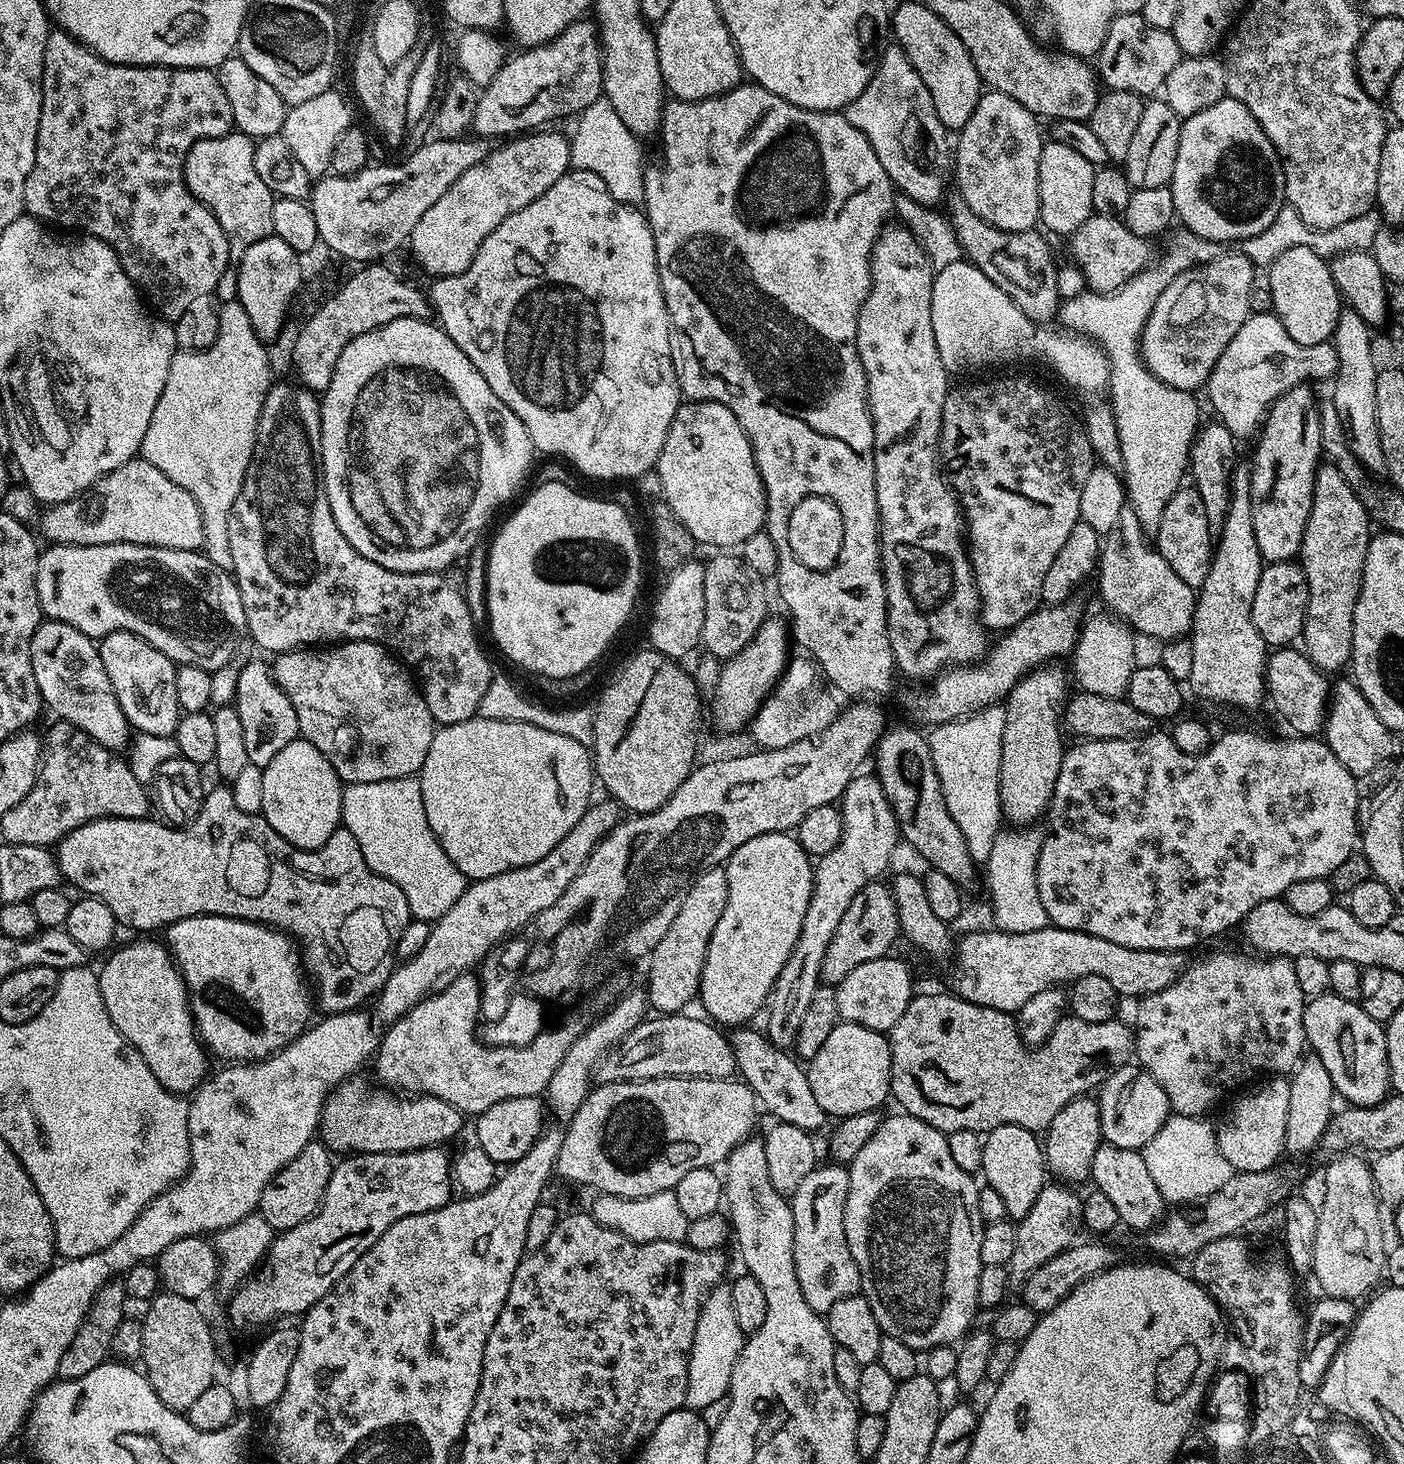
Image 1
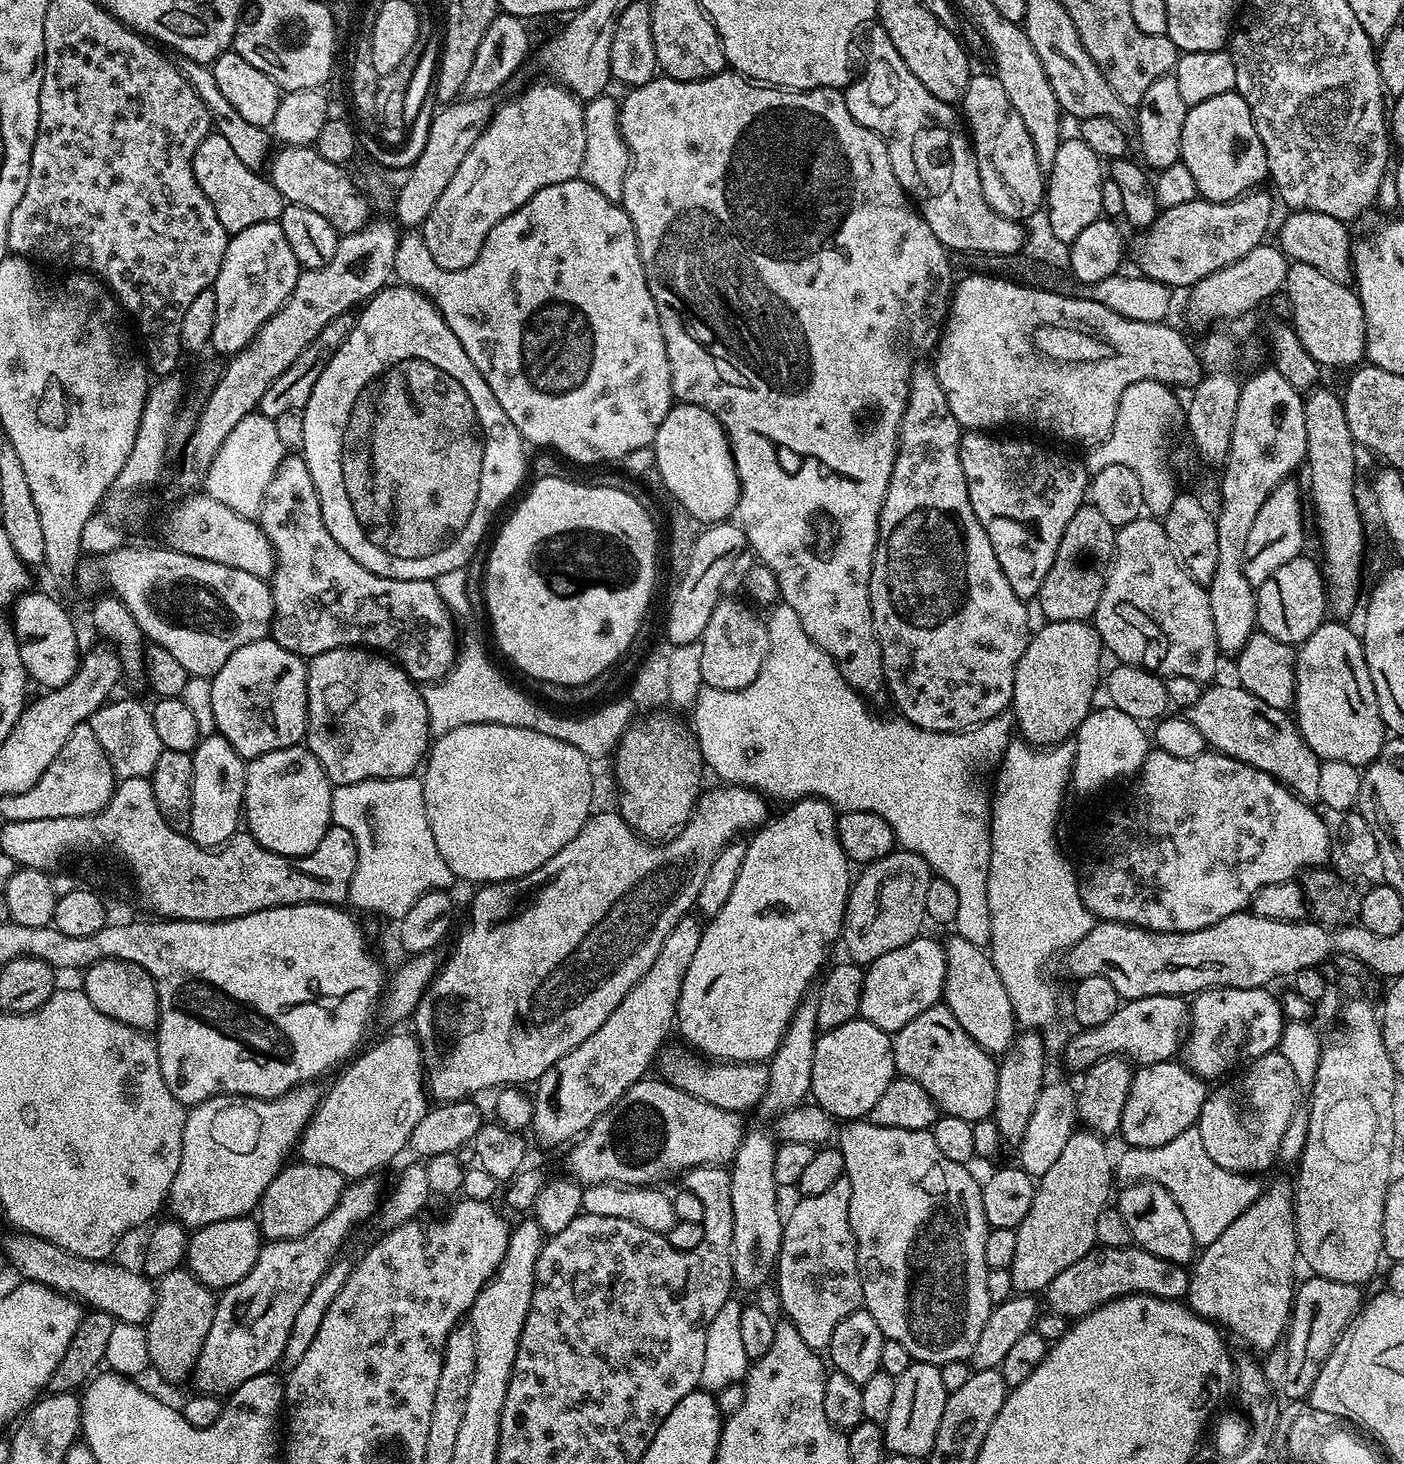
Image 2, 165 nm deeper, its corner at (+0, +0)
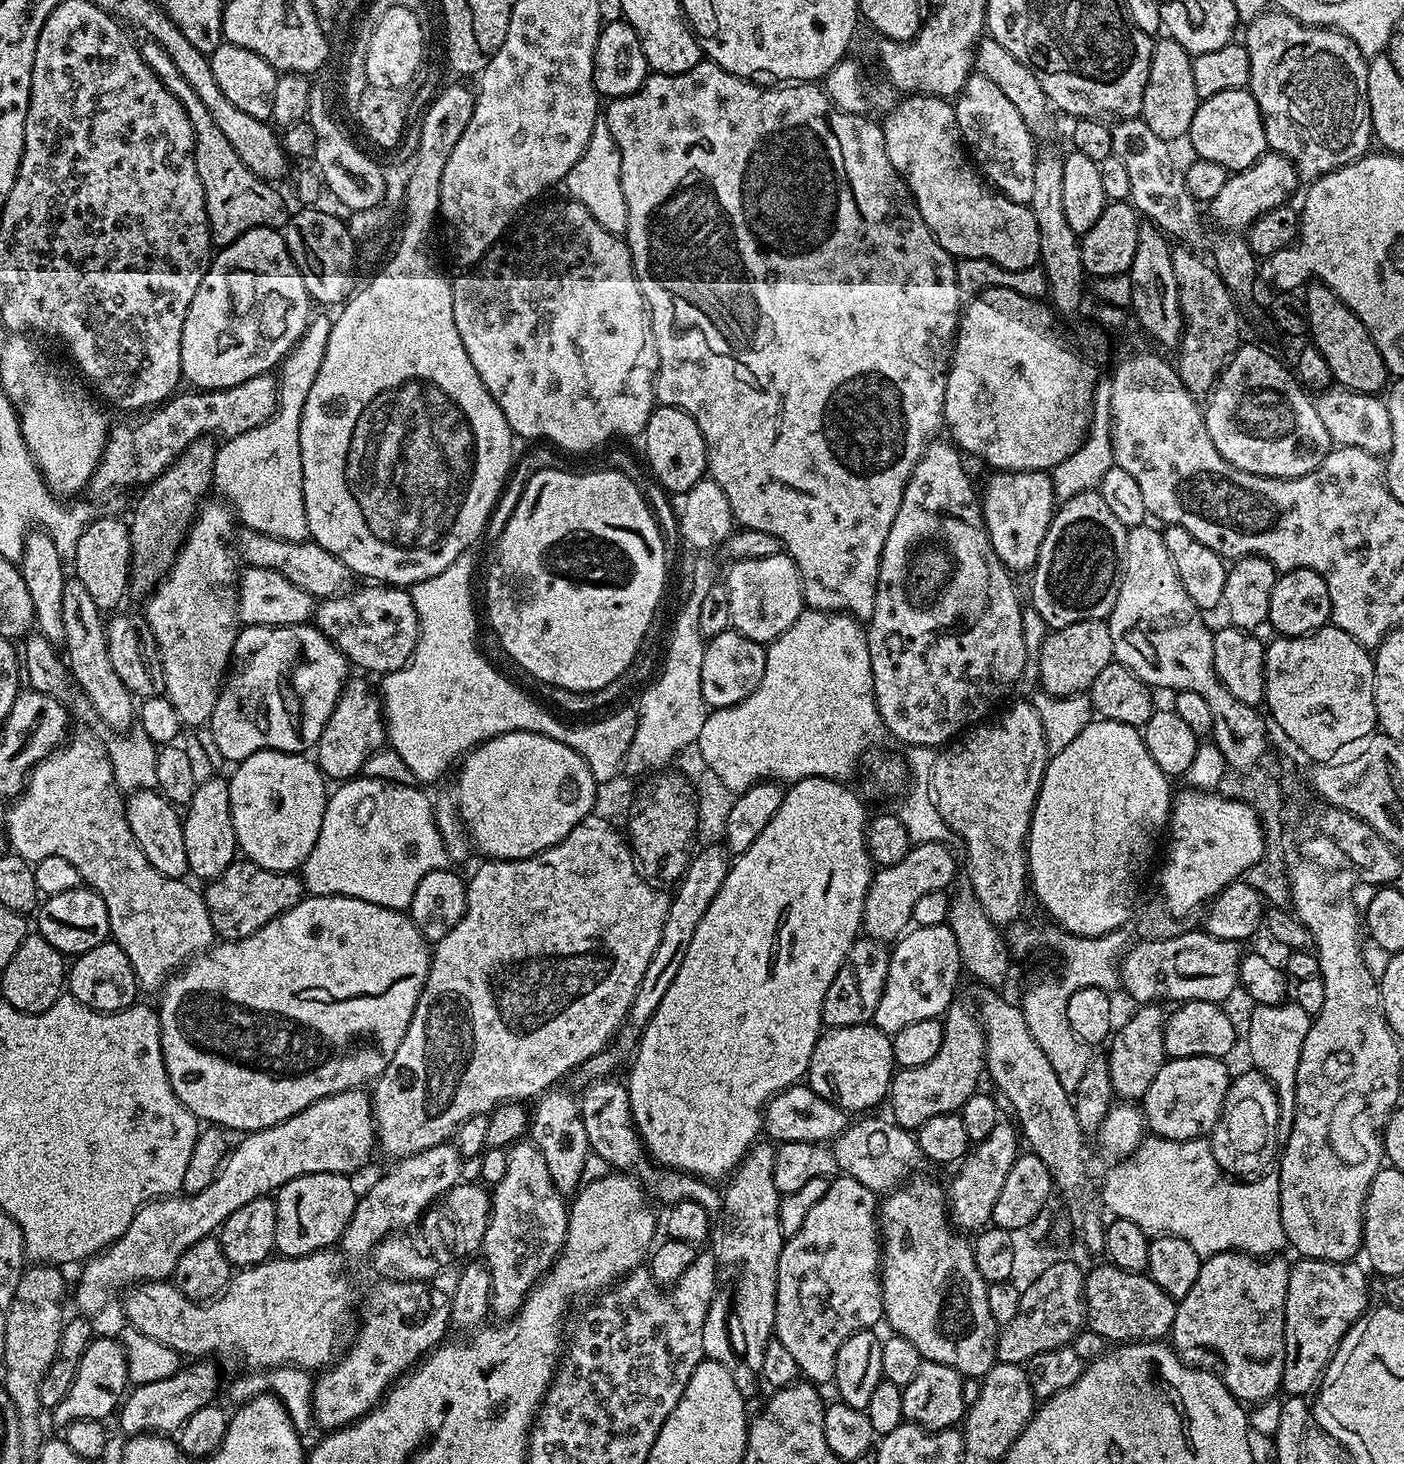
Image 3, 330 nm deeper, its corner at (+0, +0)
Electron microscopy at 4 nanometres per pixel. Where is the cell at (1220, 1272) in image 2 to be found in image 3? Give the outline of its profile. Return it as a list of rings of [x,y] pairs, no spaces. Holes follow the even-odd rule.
[[[1223,1252],[1222,1254],[1214,1254],[1213,1256],[1207,1257],[1201,1263],[1200,1269],[1198,1270],[1198,1279],[1194,1281],[1194,1286],[1190,1286],[1186,1298],[1178,1301],[1176,1313],[1174,1314],[1174,1326],[1170,1333],[1170,1344],[1171,1347],[1175,1348],[1181,1360],[1189,1366],[1196,1366],[1201,1363],[1200,1352],[1205,1352],[1206,1355],[1213,1356],[1220,1363],[1220,1368],[1218,1367],[1220,1381],[1228,1387],[1230,1394],[1234,1394],[1237,1400],[1247,1402],[1252,1406],[1275,1397],[1282,1388],[1282,1370],[1284,1369],[1284,1319],[1286,1318],[1286,1290],[1288,1289],[1288,1269],[1290,1267],[1289,1261],[1284,1261],[1284,1258],[1280,1254],[1271,1258],[1261,1258],[1259,1256],[1248,1256],[1245,1252]]]

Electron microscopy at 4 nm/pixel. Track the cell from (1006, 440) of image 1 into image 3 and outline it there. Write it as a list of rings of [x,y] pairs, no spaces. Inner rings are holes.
[[[1001,472],[992,474],[985,486],[982,488],[982,511],[984,513],[984,528],[992,543],[992,548],[998,554],[1009,573],[1016,572],[1031,573],[1036,567],[1038,550],[1042,546],[1042,538],[1046,538],[1046,530],[1050,526],[1052,517],[1058,507],[1058,501],[1054,494],[1051,475],[1043,472]]]

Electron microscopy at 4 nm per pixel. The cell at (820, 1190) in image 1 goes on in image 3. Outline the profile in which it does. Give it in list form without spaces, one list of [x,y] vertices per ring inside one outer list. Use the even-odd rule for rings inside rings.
[[[840,1174],[829,1183],[826,1194],[822,1194],[822,1199],[811,1208],[810,1214],[806,1214],[806,1222],[802,1222],[802,1227],[798,1234],[787,1237],[782,1246],[782,1254],[778,1258],[778,1278],[776,1279],[776,1334],[775,1339],[786,1346],[786,1350],[798,1362],[801,1377],[805,1381],[817,1386],[831,1385],[836,1379],[836,1359],[838,1350],[842,1350],[842,1342],[850,1338],[855,1332],[866,1332],[875,1329],[876,1323],[884,1320],[884,1303],[882,1302],[882,1290],[880,1289],[880,1266],[882,1263],[881,1234],[878,1227],[878,1196],[870,1191],[862,1182],[854,1178]]]

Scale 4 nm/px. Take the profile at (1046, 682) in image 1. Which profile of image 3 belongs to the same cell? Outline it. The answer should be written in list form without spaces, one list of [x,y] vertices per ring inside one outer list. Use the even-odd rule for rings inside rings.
[[[1105,621],[1074,622],[1074,626],[1062,626],[1047,634],[1049,636],[1040,644],[1036,668],[1040,671],[1039,687],[1052,696],[1087,693],[1094,678],[1098,678],[1098,674],[1102,674],[1102,670],[1106,670],[1106,666],[1113,663],[1110,630]]]

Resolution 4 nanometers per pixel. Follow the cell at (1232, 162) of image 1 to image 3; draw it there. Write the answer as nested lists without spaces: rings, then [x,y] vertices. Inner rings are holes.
[[[1247,88],[1222,90],[1222,94],[1214,94],[1214,98],[1201,100],[1196,107],[1194,122],[1190,122],[1186,140],[1192,143],[1199,159],[1218,162],[1218,166],[1227,168],[1229,173],[1246,170],[1268,148],[1264,119],[1258,110],[1258,102],[1254,102]]]

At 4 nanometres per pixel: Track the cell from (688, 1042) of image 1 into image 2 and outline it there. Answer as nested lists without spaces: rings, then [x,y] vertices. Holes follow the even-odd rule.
[[[669,1043],[658,1053],[659,1079],[672,1084],[678,1090],[689,1092],[700,1100],[710,1102],[727,1112],[747,1113],[747,1108],[755,1109],[768,1089],[768,1065],[733,1064],[731,1062],[713,1062],[683,1043]]]

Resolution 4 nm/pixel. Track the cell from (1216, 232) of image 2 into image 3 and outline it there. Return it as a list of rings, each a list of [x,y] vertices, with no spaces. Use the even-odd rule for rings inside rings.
[[[1271,150],[1265,151],[1264,155],[1259,156],[1256,163],[1251,164],[1246,170],[1229,175],[1226,186],[1222,186],[1222,191],[1218,193],[1218,198],[1210,202],[1212,216],[1221,224],[1219,227],[1223,231],[1243,233],[1252,227],[1259,216],[1281,207],[1287,201],[1284,199],[1287,198],[1288,192],[1301,187],[1301,184],[1300,175],[1296,173],[1290,158]]]

